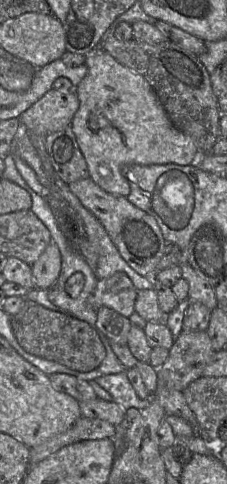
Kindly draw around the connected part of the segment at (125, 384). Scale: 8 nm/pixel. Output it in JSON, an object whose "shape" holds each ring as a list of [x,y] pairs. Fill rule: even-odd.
{"shape":[[[125,372],[101,376],[96,382],[112,396],[112,401],[124,410],[129,408],[144,409],[148,400],[140,399]]]}

